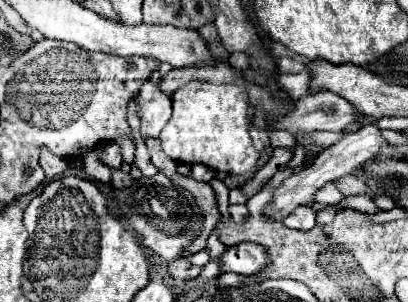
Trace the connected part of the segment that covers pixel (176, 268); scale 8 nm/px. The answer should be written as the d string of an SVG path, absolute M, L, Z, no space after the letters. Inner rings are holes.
M181 257L177 263L169 263L169 273L171 277L183 281L183 279L195 279L199 273L203 271L203 267L193 265L191 261L187 261L185 257Z

